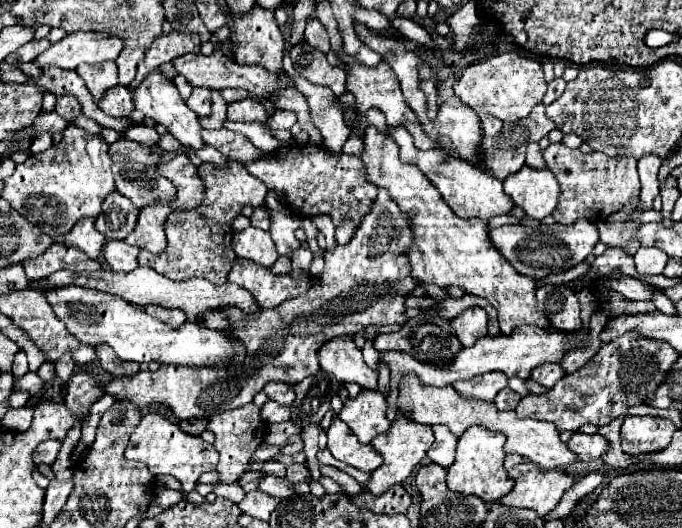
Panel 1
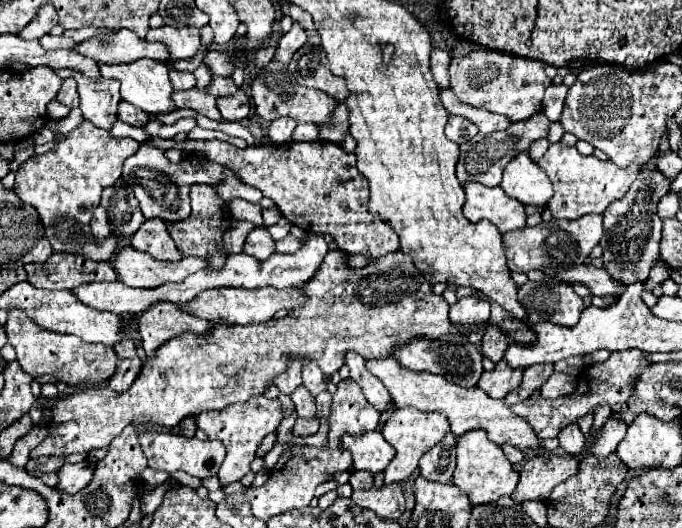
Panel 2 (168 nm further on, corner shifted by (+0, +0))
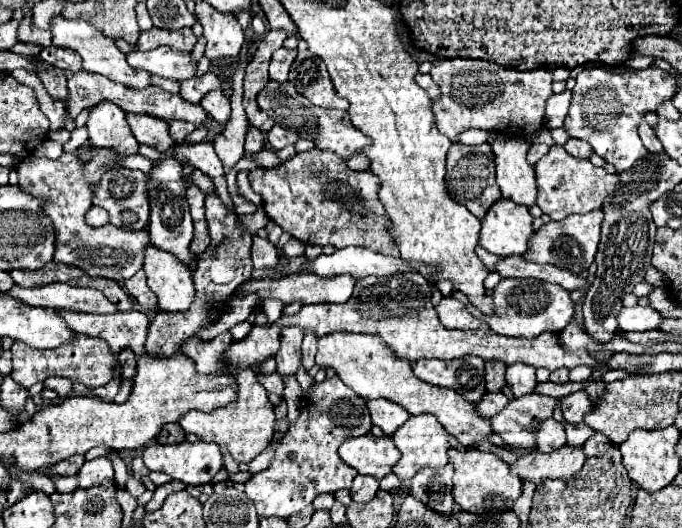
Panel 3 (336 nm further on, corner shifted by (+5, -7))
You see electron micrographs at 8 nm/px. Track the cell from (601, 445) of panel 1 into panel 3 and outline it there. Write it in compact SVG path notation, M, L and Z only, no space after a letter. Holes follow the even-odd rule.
M547 419L537 429L537 449L541 453L551 453L567 445L565 427L555 419Z

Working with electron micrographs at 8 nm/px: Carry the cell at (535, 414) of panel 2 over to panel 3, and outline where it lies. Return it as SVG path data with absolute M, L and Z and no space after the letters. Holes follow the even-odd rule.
M525 395L513 399L501 413L491 417L493 431L503 437L509 447L535 449L537 425L553 415L557 401L545 395Z

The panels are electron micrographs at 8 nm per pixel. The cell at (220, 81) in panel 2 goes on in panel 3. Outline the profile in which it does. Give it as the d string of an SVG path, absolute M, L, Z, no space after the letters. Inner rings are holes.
M205 73L201 77L191 77L187 81L181 81L181 97L185 101L191 103L199 103L201 97L205 97L205 93L209 93L209 89L217 89L221 87L221 79L215 73Z

